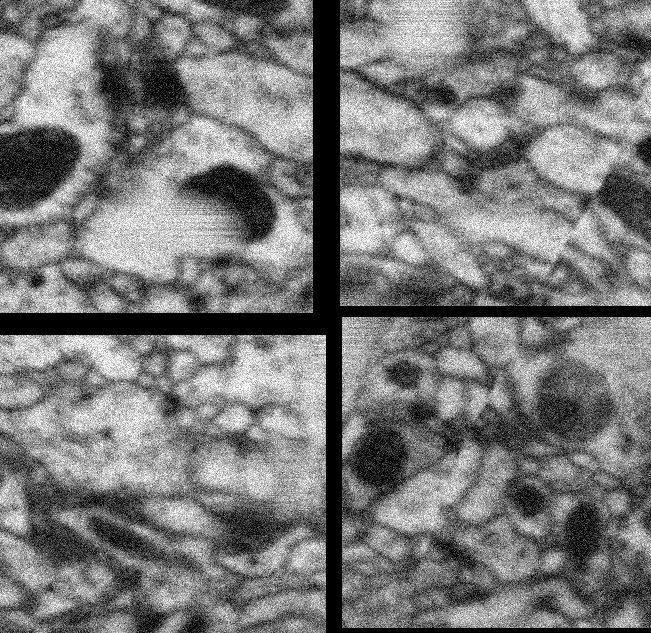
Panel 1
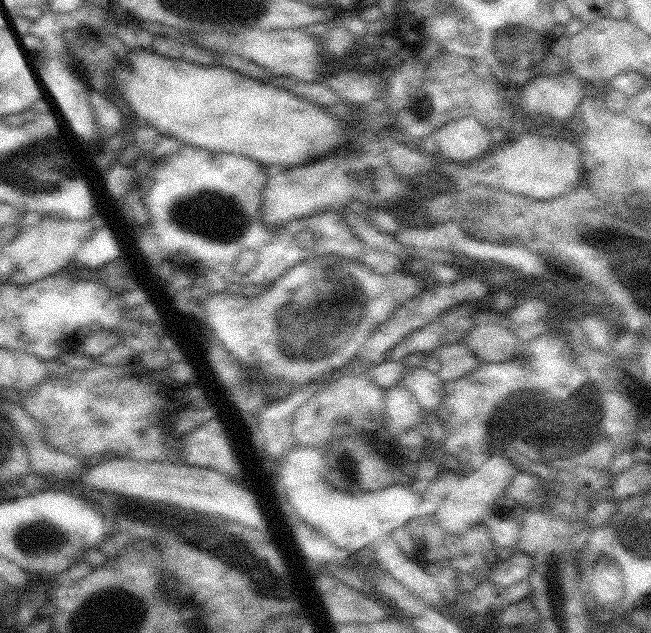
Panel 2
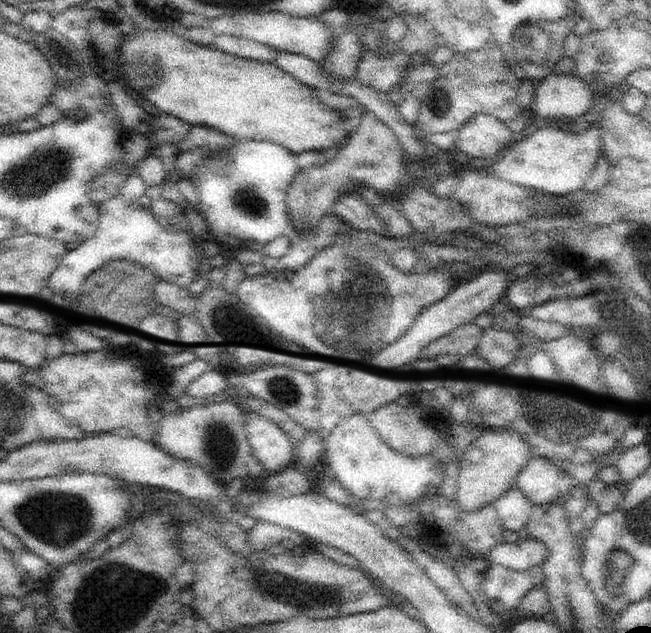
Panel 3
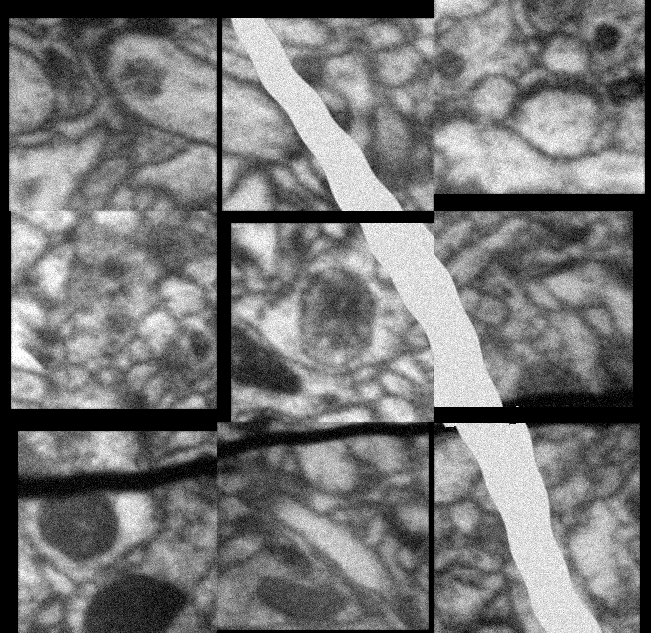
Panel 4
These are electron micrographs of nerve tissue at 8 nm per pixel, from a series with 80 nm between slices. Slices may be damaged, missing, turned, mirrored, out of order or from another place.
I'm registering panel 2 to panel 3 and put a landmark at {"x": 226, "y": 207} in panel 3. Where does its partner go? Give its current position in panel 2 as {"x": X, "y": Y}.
{"x": 189, "y": 224}

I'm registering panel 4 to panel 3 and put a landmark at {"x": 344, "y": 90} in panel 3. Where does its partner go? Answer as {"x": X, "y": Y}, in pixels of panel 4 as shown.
{"x": 360, "y": 88}

